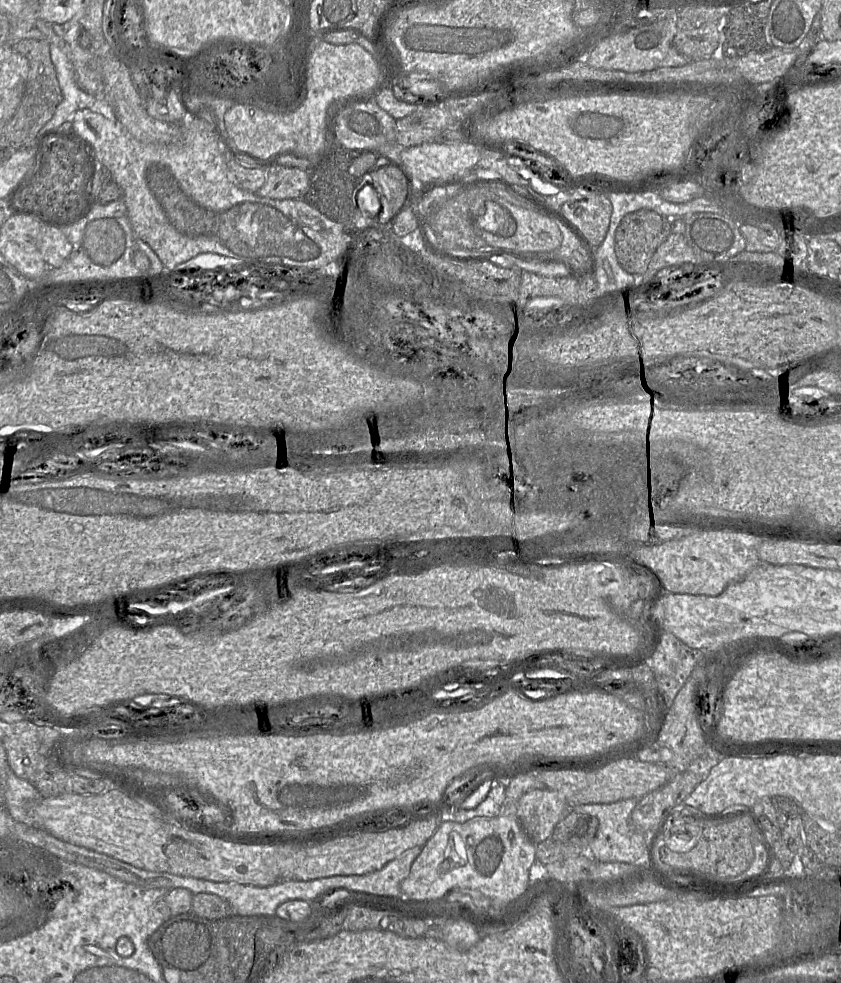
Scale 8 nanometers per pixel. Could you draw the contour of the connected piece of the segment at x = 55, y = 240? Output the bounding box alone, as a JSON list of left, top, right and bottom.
[39,223,72,268]

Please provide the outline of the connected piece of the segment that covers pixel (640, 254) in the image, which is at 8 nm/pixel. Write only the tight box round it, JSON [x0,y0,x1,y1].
[615,210,672,273]

